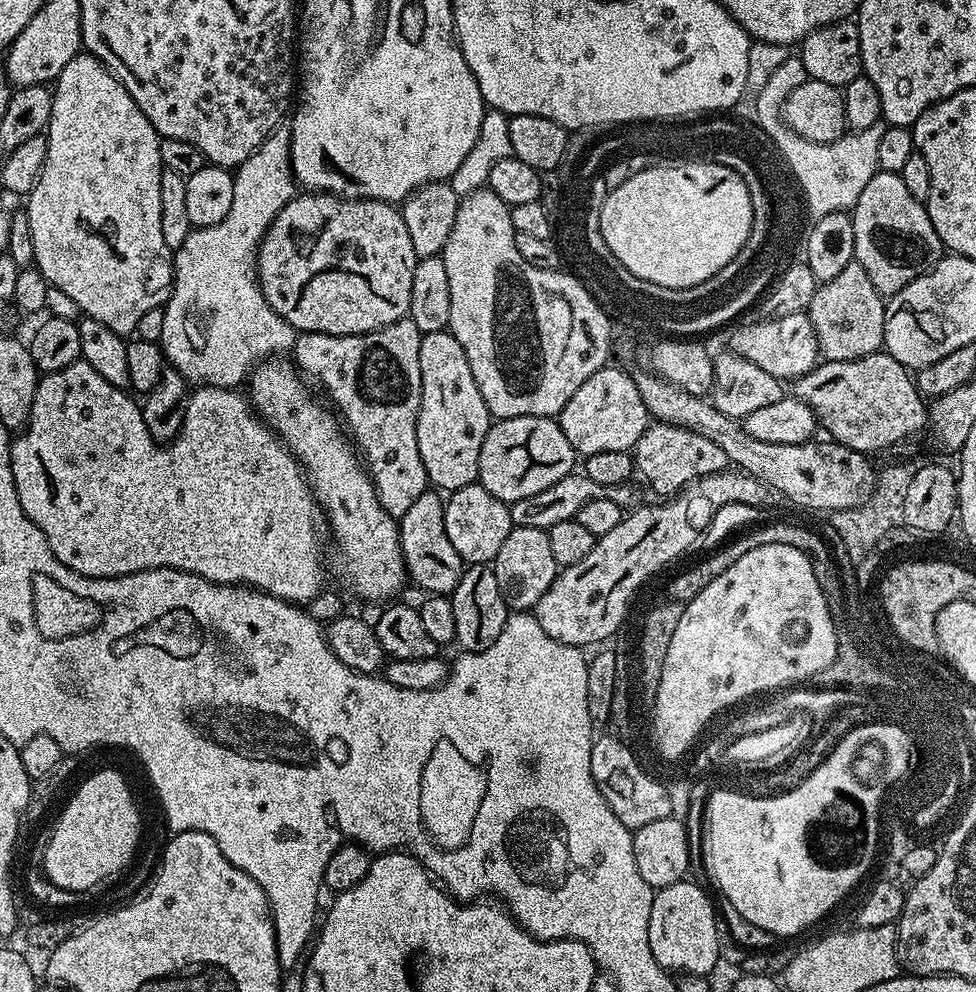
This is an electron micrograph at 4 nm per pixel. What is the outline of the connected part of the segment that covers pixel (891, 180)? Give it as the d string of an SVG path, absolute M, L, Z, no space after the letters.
M877 171L876 176L866 182L866 190L858 194L858 202L850 210L850 215L854 222L855 263L860 264L866 274L870 274L870 282L874 282L885 298L891 298L898 290L914 282L914 278L934 267L945 255L944 243L938 238L938 230L934 230L934 222L930 222L925 201L914 198L914 194L906 190L906 182L902 182L898 172Z

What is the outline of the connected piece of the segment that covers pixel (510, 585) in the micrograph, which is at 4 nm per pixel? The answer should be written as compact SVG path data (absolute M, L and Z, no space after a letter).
M534 526L512 527L490 567L498 578L498 590L502 590L502 598L512 612L535 609L542 594L550 590L558 571L547 531Z

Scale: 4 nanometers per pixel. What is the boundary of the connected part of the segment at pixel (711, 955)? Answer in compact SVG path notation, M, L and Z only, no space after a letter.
M685 878L653 895L648 931L650 954L654 954L654 962L658 962L665 972L708 976L715 970L720 960L721 929L718 927L718 908L712 905L708 894L691 879Z

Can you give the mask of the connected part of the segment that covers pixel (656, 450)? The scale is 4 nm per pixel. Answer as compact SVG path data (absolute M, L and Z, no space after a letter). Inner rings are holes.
M649 423L634 449L635 471L660 498L671 498L698 478L725 471L728 467L726 453L716 443L710 442L710 438L702 438L702 434L694 430L686 430L673 424Z

